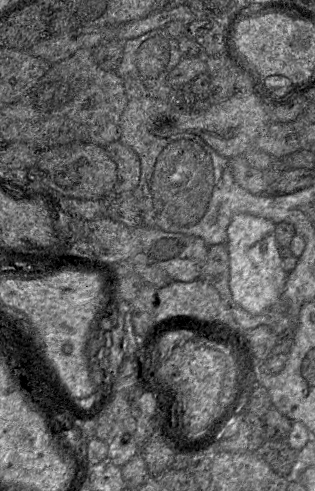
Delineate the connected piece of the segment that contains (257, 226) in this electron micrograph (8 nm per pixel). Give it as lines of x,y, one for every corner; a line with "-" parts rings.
247,213
235,215
227,228
226,247
229,254
229,287
233,300
252,315
282,298
287,273
283,269
279,245
275,238
276,224
266,218

